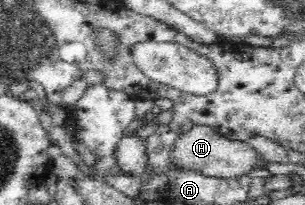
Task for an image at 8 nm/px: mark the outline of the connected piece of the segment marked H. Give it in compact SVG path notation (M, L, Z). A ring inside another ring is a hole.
M193 125L188 131L181 133L174 143L174 149L170 151L169 161L178 169L202 170L208 176L220 178L246 177L252 169L266 168L269 162L248 141L221 136L207 125Z

